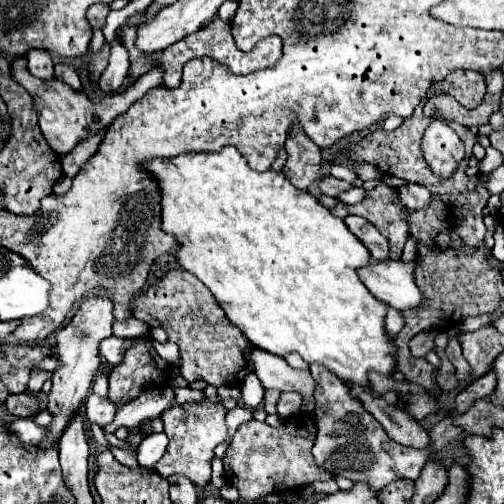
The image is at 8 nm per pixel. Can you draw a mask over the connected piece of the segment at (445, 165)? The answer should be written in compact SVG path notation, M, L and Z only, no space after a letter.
M433 120L423 136L423 154L435 174L447 178L463 160L461 138L443 122Z

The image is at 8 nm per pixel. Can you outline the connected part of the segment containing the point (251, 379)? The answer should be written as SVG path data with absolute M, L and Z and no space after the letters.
M247 374L241 384L241 398L249 410L257 410L263 400L263 386L255 374Z

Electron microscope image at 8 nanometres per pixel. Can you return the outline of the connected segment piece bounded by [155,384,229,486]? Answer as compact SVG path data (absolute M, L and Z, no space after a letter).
M207 384L203 390L203 404L181 404L173 406L171 410L163 412L163 424L165 424L165 434L169 436L169 446L163 458L155 464L155 470L167 478L171 474L181 474L191 478L193 484L205 486L211 478L211 460L213 460L213 450L217 444L225 442L229 438L227 434L227 408L221 404L221 398L217 394L217 388Z

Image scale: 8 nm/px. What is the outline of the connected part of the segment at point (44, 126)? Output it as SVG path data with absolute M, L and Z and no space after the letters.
M17 58L11 64L13 70L13 80L19 82L35 100L35 108L37 108L37 116L39 116L39 128L45 136L45 140L49 142L51 150L55 150L59 156L65 156L67 152L71 152L81 140L87 140L91 136L97 134L97 130L103 130L105 126L109 126L109 122L113 118L117 118L119 114L127 112L129 106L139 100L147 90L157 88L161 84L161 68L155 68L153 72L143 74L137 82L133 82L125 92L113 94L103 98L101 102L93 102L87 98L87 94L83 92L75 92L69 90L69 86L65 86L65 82L57 82L57 80L39 80L35 76L29 74L27 70L27 60L25 58Z

